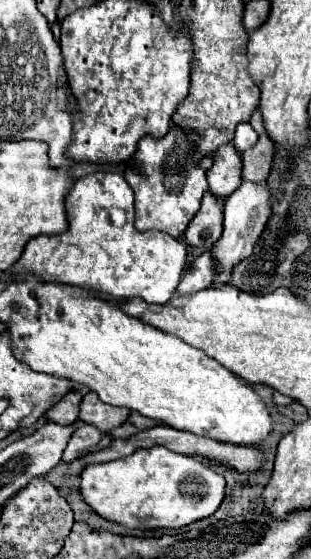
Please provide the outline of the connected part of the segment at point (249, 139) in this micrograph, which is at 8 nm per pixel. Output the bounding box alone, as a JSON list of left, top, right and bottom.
[233,124,257,154]

